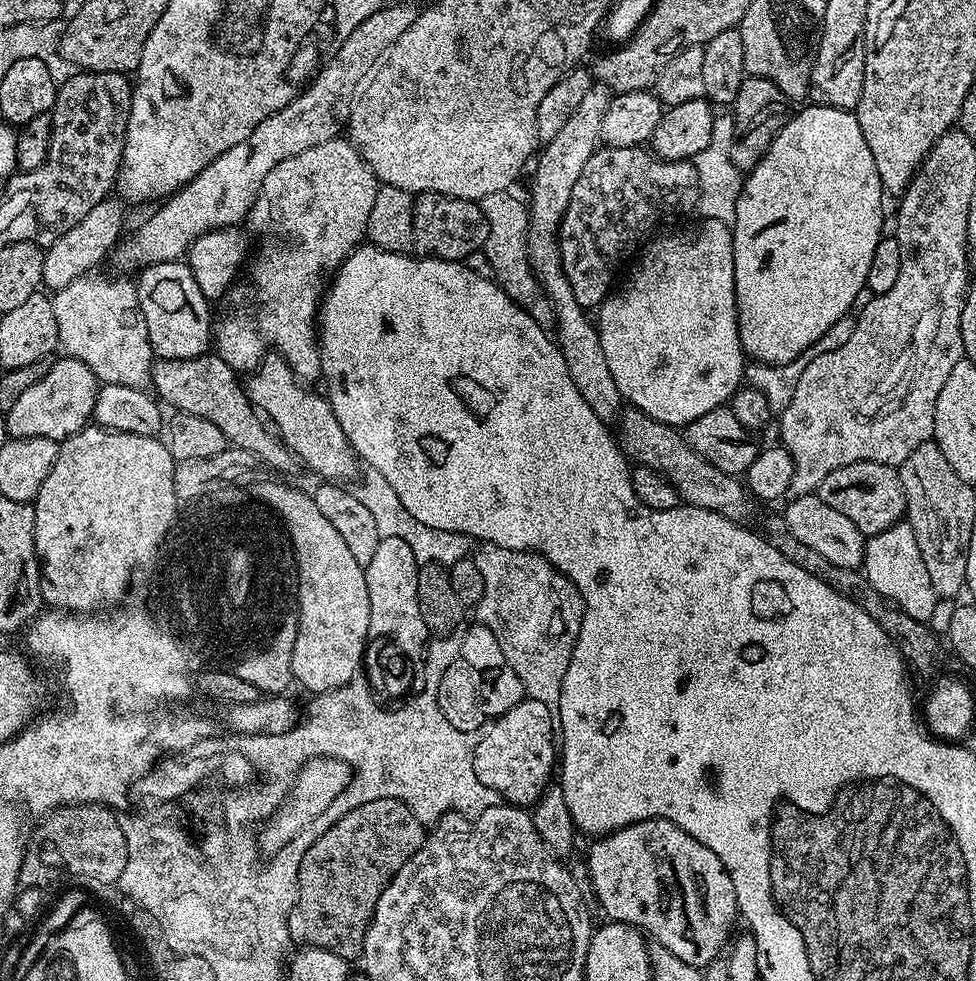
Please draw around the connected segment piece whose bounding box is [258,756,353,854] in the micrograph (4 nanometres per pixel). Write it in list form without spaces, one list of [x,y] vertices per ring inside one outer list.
[[[315,756],[308,760],[296,774],[296,781],[285,796],[283,804],[263,821],[264,829],[258,832],[258,848],[261,853],[274,854],[290,843],[309,822],[321,816],[331,806],[338,794],[348,792],[352,784],[353,771],[345,760],[329,756]]]

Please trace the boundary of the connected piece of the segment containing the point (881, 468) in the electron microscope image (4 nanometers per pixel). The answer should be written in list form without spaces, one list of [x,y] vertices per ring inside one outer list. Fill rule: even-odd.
[[[850,462],[850,466],[838,466],[838,470],[822,478],[818,495],[826,506],[846,514],[846,518],[850,518],[850,522],[854,522],[866,538],[882,534],[901,523],[908,511],[906,490],[899,471],[893,465],[882,462]]]

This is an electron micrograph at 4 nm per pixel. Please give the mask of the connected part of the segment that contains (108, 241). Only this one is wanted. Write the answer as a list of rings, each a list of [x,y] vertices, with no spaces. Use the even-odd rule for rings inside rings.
[[[109,198],[94,206],[74,230],[66,230],[62,238],[58,238],[53,244],[47,245],[44,252],[44,279],[43,287],[55,290],[62,286],[70,286],[79,276],[87,276],[93,271],[95,264],[104,260],[104,255],[111,253],[121,239],[124,228],[124,208],[119,204],[121,201]],[[48,287],[48,288],[47,288]]]

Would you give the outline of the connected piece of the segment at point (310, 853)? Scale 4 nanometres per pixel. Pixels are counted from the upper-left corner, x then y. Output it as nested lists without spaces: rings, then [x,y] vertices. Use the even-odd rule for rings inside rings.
[[[378,798],[374,802],[356,804],[334,826],[324,829],[306,850],[298,870],[300,892],[288,919],[291,943],[304,948],[325,948],[349,962],[359,961],[364,955],[364,939],[378,898],[388,883],[406,866],[406,862],[424,844],[426,825],[401,800]]]

